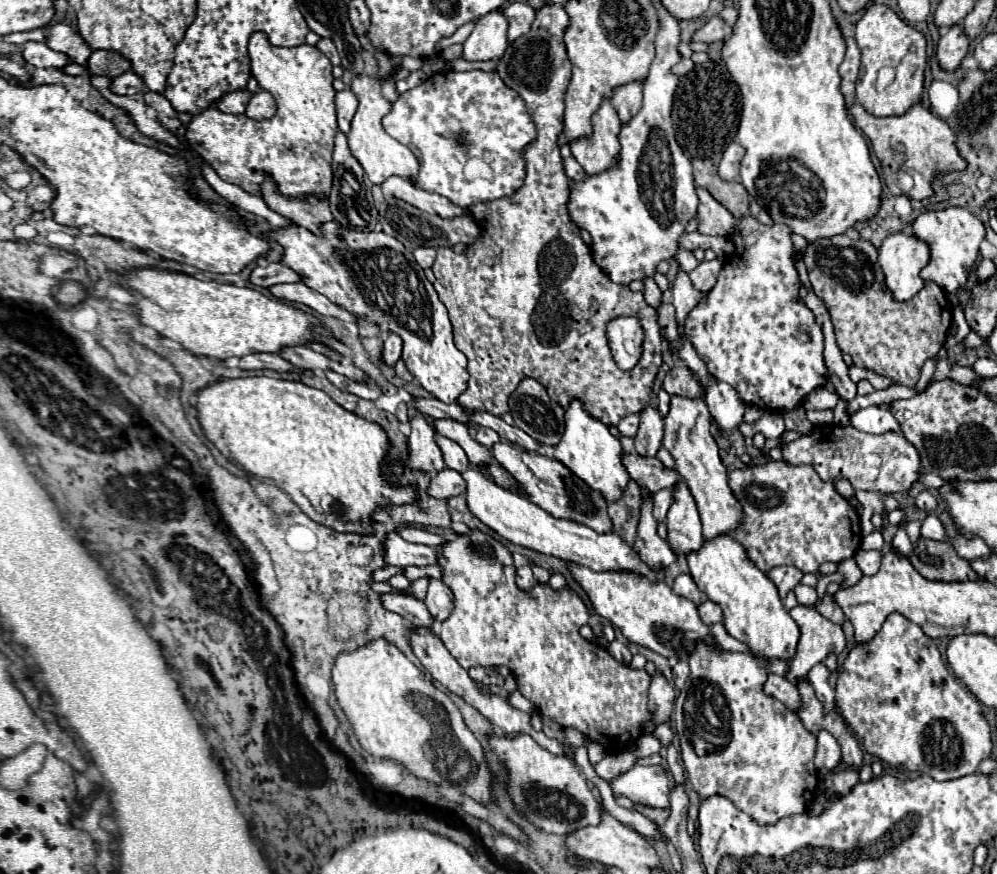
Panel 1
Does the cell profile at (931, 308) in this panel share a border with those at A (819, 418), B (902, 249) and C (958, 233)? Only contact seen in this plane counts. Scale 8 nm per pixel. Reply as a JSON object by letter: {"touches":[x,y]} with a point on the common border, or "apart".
{"A":"apart","B":{"touches":[888,287]},"C":{"touches":[937,285]}}

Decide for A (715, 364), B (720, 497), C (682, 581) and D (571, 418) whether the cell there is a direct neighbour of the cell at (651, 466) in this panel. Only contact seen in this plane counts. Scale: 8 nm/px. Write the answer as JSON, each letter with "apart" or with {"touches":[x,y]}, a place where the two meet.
{"A":"apart","B":{"touches":[679,474]},"C":"apart","D":{"touches":[625,467]}}

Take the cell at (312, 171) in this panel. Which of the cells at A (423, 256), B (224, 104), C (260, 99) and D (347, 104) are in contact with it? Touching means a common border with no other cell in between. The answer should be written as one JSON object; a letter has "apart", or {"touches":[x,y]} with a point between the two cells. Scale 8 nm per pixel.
{"A":"apart","B":{"touches":[226,112]},"C":{"touches":[275,107]},"D":{"touches":[336,111]}}

